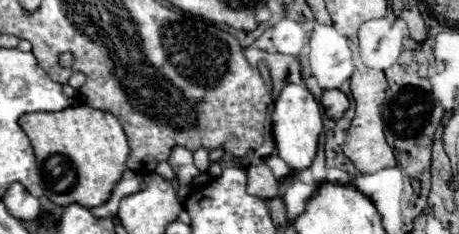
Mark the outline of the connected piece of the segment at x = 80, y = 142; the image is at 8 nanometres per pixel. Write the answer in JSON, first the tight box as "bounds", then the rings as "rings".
{"bounds":[19,105,129,207],"rings":[[[77,105],[57,113],[27,113],[19,123],[35,149],[45,197],[61,207],[71,203],[99,207],[109,201],[115,185],[123,177],[129,155],[127,137],[115,115]]]}

